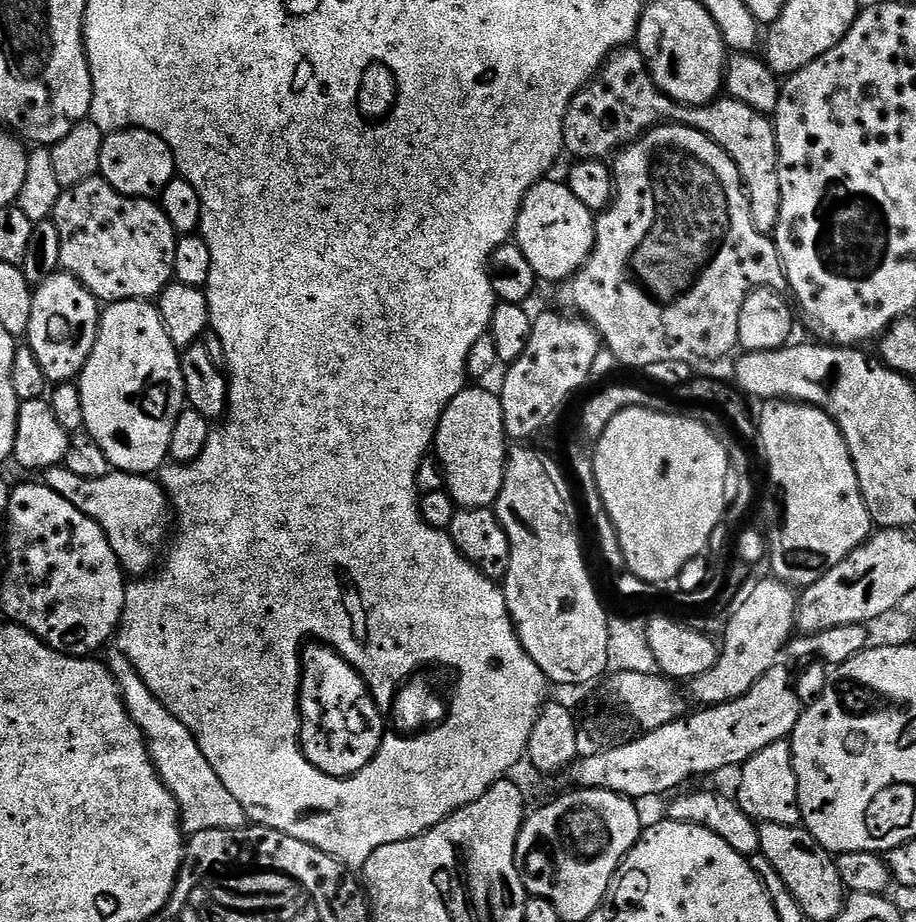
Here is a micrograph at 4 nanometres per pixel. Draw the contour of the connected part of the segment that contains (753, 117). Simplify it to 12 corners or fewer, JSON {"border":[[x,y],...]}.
{"border":[[639,47],[616,49],[570,102],[564,152],[608,158],[665,122],[697,128],[775,233],[773,121],[741,100],[671,100]]}

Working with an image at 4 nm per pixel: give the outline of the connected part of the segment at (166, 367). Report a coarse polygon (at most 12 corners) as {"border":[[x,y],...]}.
{"border":[[160,309],[100,314],[78,377],[87,435],[156,474],[186,407]]}

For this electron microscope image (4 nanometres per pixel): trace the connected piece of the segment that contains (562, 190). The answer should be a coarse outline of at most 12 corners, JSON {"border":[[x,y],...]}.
{"border":[[567,183],[526,194],[514,242],[541,281],[570,279],[596,216]]}

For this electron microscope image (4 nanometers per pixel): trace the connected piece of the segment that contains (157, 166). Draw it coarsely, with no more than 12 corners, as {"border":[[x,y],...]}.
{"border":[[141,128],[110,132],[99,175],[123,196],[156,198],[178,173]]}

